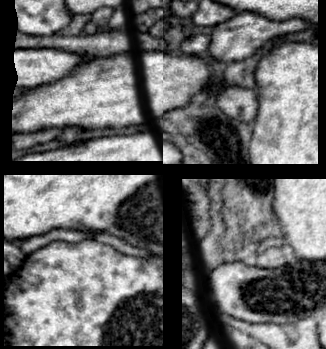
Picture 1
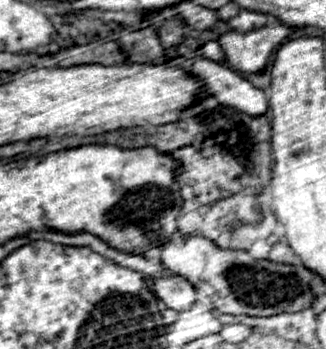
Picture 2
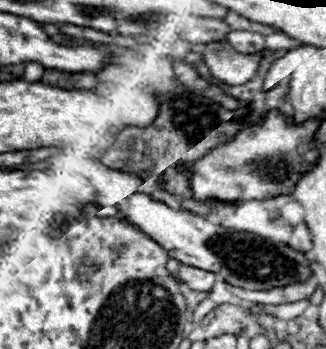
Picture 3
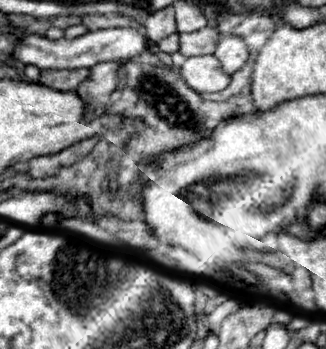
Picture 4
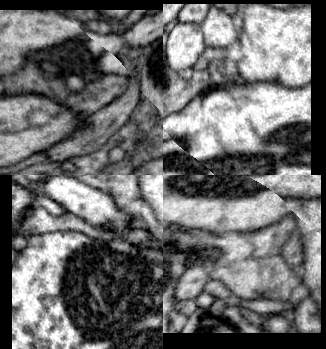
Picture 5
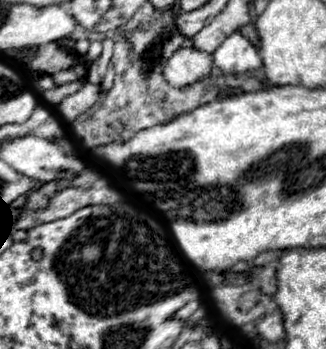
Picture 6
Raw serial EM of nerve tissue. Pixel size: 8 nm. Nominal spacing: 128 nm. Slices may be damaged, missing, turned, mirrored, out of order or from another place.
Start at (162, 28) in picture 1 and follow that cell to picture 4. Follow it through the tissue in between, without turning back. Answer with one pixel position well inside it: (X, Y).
(163, 23)

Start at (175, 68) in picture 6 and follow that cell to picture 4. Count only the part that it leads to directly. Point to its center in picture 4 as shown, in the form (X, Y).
(203, 74)

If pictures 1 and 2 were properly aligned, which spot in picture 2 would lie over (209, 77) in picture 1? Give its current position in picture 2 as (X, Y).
(237, 86)

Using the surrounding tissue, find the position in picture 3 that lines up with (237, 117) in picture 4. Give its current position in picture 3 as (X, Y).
(274, 95)

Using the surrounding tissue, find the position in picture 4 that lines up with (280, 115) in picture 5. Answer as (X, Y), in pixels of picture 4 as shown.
(297, 124)

